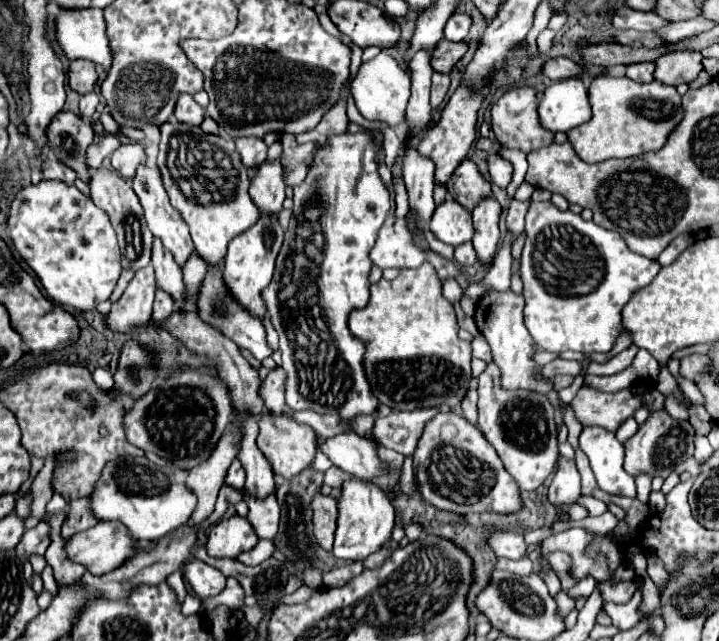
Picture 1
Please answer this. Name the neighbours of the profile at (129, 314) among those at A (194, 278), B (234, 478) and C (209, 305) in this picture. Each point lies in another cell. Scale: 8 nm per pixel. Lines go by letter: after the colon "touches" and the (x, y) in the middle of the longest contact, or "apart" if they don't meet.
A: apart
B: apart
C: apart

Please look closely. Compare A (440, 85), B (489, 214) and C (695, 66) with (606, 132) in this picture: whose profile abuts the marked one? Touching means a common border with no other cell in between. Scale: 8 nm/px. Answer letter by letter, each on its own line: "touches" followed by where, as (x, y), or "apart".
A: apart
B: apart
C: touches (664, 83)

